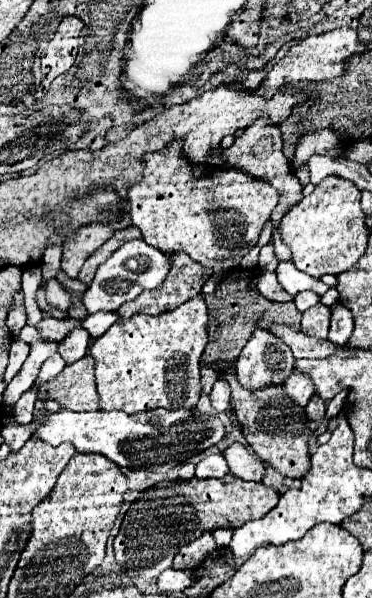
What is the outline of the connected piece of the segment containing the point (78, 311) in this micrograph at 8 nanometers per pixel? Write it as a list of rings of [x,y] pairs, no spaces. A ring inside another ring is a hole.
[[[63,288],[63,290],[67,290],[67,292],[71,294],[71,298],[73,298],[73,302],[71,302],[71,306],[69,306],[69,316],[75,318],[75,320],[85,320],[85,318],[89,316],[89,312],[87,312],[85,306],[81,304],[83,294],[79,294],[79,292],[75,292],[75,290],[69,290],[69,288]]]

